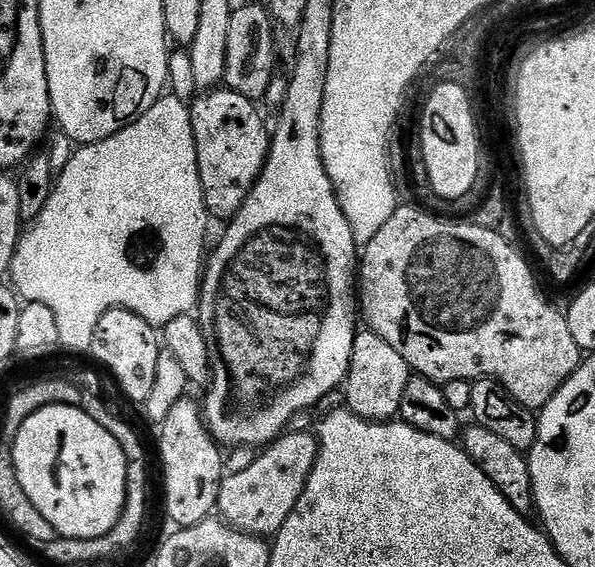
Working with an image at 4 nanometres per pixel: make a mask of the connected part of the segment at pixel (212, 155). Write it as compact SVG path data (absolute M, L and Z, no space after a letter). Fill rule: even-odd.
M210 89L198 94L189 107L205 208L214 220L232 219L255 185L269 155L271 131L268 126L265 128L265 119L257 107L254 100L228 89Z

